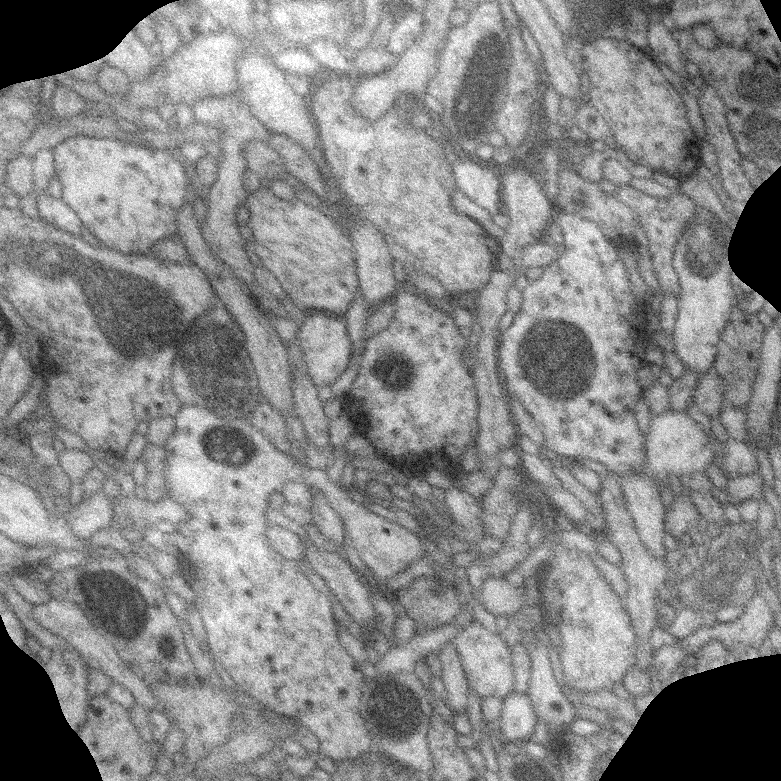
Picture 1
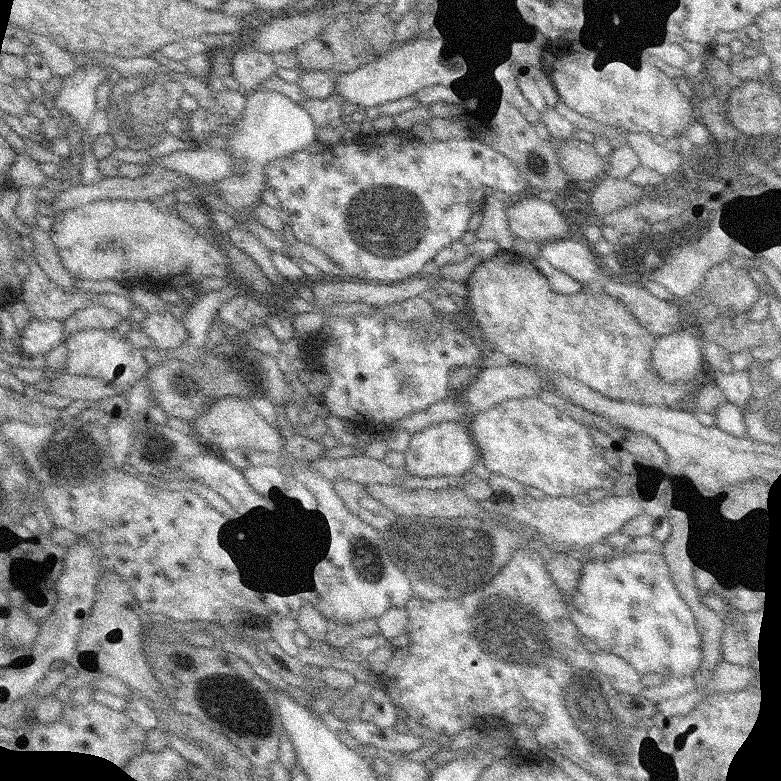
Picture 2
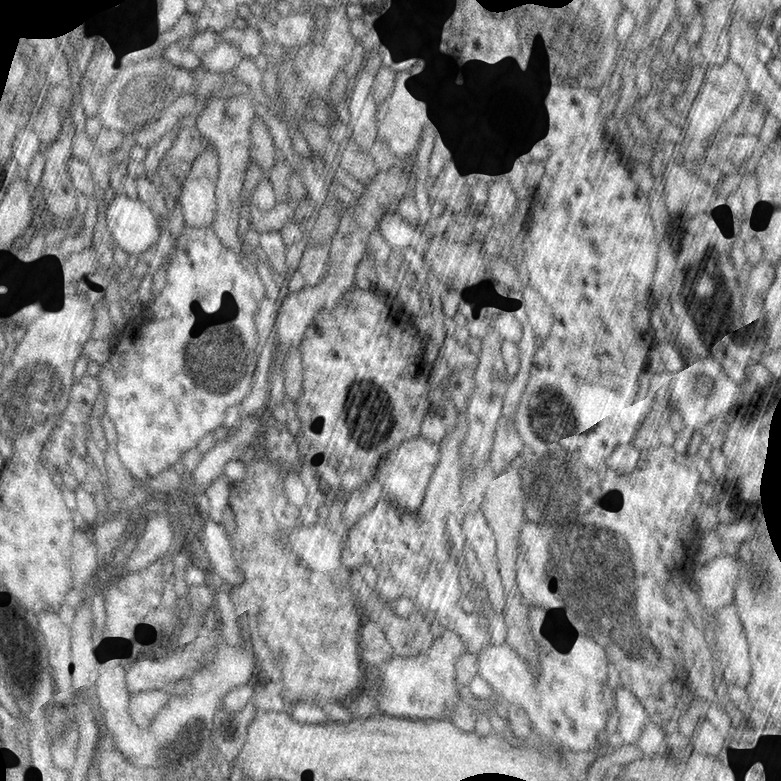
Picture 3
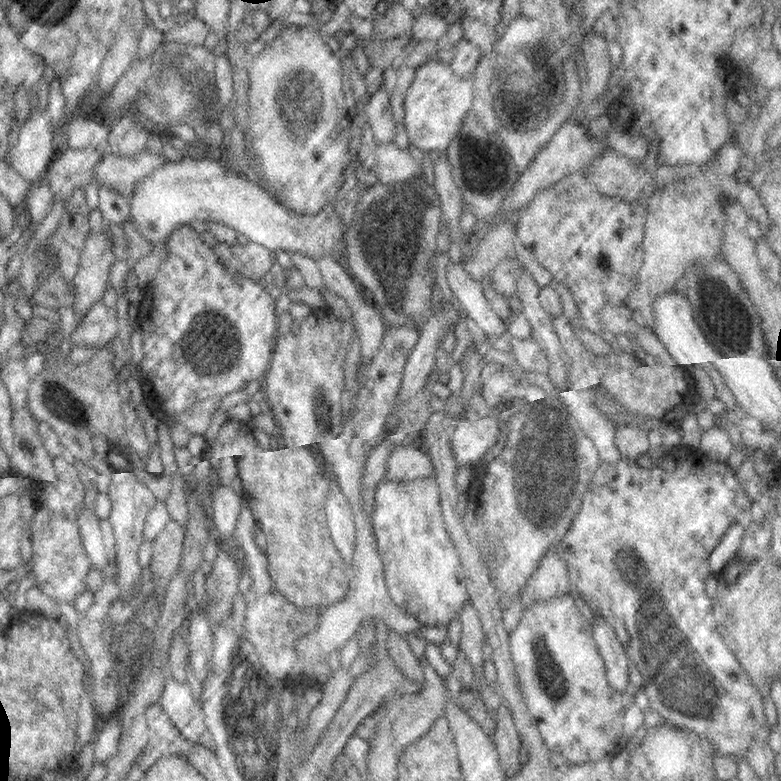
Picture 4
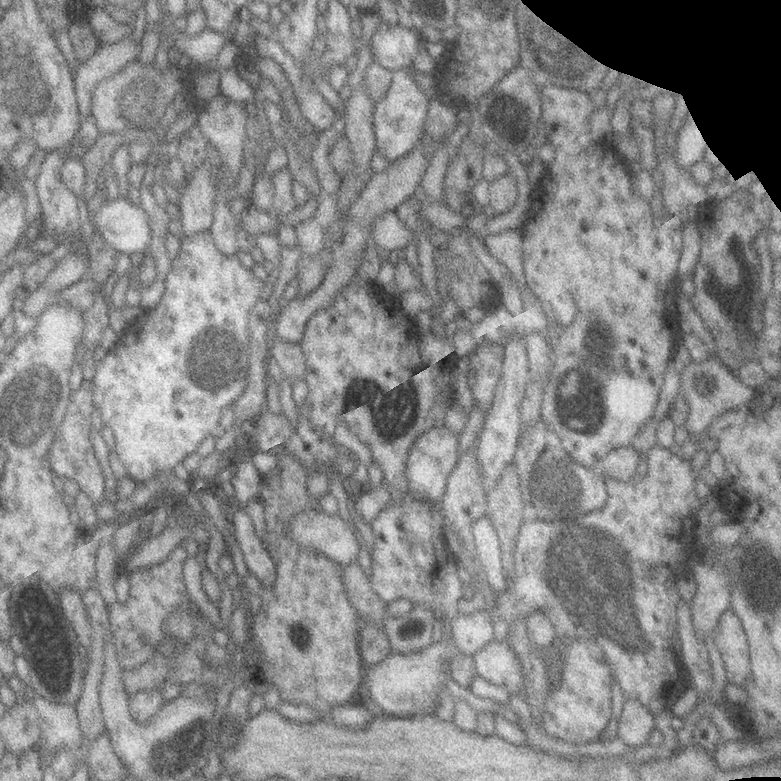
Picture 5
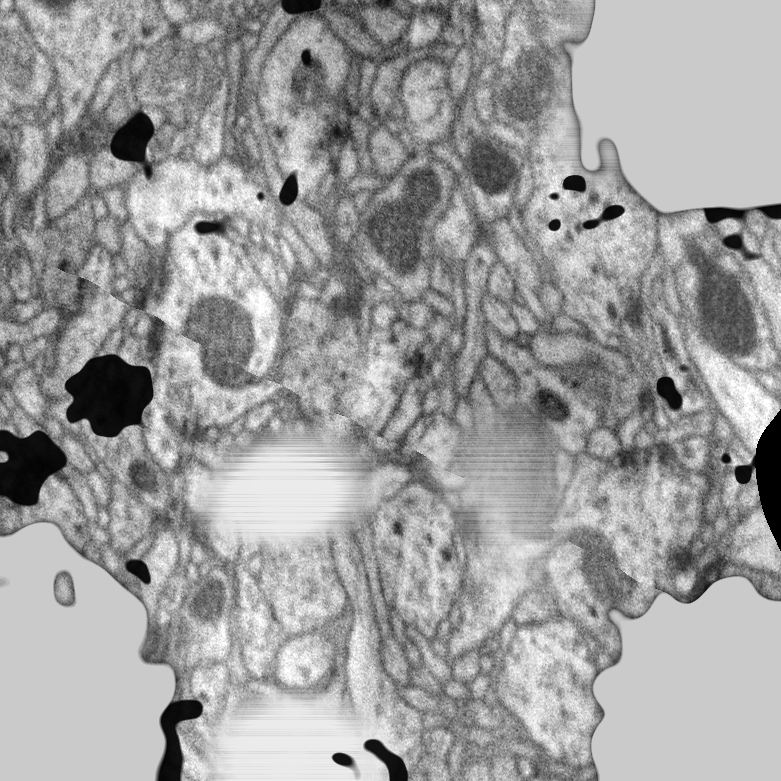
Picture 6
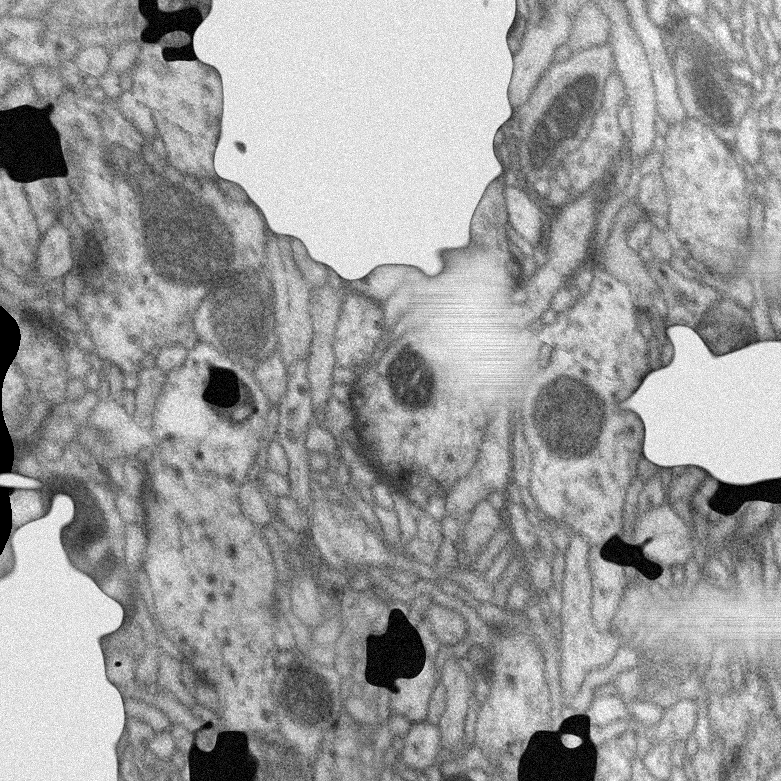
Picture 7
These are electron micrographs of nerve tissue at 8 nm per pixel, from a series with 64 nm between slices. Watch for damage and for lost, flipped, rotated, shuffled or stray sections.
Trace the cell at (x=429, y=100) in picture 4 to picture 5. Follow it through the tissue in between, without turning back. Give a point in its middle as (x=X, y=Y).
(x=397, y=118)

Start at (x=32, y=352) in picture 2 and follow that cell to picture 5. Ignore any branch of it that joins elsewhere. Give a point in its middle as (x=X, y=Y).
(x=392, y=46)

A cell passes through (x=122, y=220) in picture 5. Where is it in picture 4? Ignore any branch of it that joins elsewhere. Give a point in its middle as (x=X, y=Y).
(x=193, y=190)

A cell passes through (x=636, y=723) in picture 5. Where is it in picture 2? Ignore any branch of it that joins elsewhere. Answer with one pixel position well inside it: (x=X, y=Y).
(x=626, y=678)

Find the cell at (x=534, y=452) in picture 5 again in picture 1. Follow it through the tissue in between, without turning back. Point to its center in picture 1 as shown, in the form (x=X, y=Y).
(x=266, y=417)

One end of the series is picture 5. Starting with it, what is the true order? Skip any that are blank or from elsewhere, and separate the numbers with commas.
5, 3, 7, 1, 2, 6, 4

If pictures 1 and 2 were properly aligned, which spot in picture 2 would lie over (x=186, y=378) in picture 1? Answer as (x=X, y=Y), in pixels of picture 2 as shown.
(x=443, y=589)

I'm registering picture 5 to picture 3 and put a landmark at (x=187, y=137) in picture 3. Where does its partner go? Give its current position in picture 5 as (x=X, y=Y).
(x=186, y=138)

